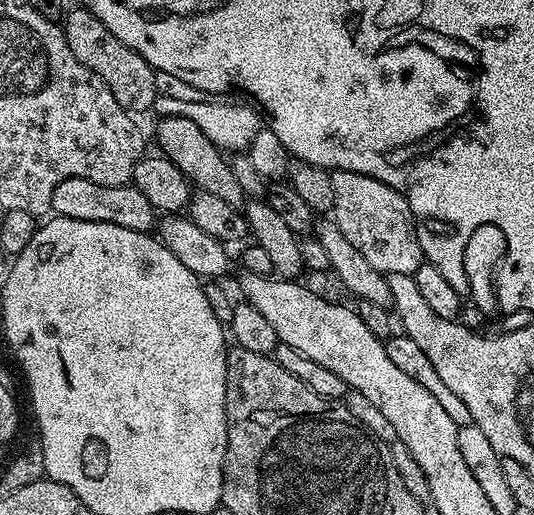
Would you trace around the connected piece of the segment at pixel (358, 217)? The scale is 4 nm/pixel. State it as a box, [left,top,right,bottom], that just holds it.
[331,172,423,276]

